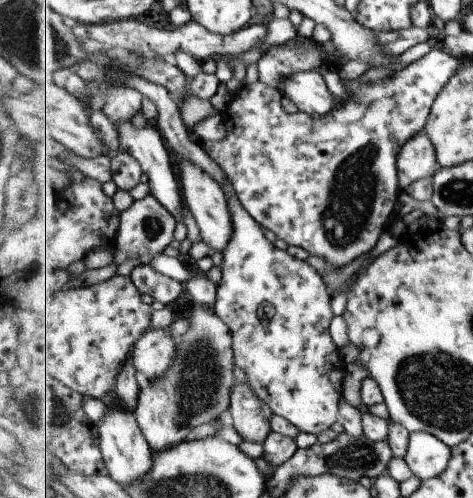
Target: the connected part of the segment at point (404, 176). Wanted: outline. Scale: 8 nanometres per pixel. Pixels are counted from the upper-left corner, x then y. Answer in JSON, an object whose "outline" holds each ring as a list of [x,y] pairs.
{"outline":[[[425,132],[414,135],[398,156],[399,182],[403,191],[419,178],[430,178],[441,168],[435,145]]]}

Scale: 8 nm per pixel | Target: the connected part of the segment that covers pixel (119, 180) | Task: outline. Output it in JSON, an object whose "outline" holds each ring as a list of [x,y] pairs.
{"outline":[[[118,150],[111,156],[111,180],[121,190],[133,190],[141,182],[143,169],[141,163],[133,154]]]}

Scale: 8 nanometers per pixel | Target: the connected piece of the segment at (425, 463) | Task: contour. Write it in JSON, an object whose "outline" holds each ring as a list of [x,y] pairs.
{"outline":[[[425,431],[410,433],[407,452],[404,461],[422,481],[441,476],[453,456],[453,450],[448,444]]]}

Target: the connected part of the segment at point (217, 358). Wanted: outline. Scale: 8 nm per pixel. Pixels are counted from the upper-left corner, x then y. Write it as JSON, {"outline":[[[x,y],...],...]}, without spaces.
{"outline":[[[193,304],[186,314],[189,329],[178,338],[179,350],[171,370],[163,378],[151,381],[137,400],[134,409],[137,422],[154,452],[181,444],[193,428],[206,422],[215,423],[229,413],[231,392],[236,383],[233,377],[233,366],[237,365],[234,333],[215,307]]]}

